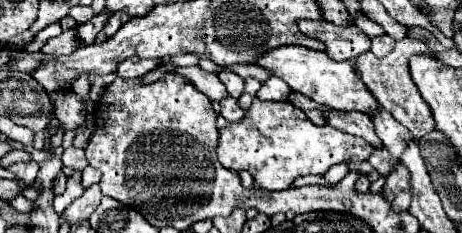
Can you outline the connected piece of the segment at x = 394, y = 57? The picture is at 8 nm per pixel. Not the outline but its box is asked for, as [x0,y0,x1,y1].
[354,37,437,139]

